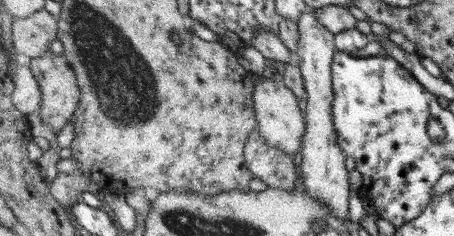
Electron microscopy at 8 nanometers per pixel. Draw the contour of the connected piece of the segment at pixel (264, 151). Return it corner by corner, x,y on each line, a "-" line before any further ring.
258,128
247,141
245,159
251,171
268,187
288,192
294,190
298,182
298,160
288,152
272,147

